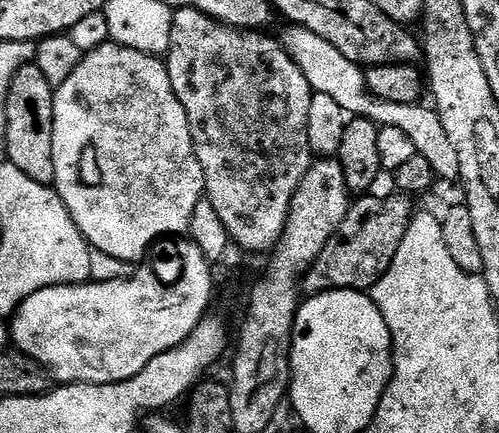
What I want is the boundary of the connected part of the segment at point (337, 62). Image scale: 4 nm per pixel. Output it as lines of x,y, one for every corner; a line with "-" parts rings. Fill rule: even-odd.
289,25
286,28
282,35
279,35
281,47
299,65
314,94
332,97
338,105
343,105
343,109
347,109
351,117
369,119
380,128
390,127
407,133
407,137
411,137
411,141
415,144
418,155
427,157
431,169
435,169
438,180
453,178
456,180
460,176
459,153
455,145
451,145
447,129
443,129
443,121
432,106
425,107
426,105
421,103
395,105
393,101
383,101
375,97
369,92
365,71
356,63
347,61
347,57
343,57
343,53
339,53
339,49
331,45
331,41
323,41
318,34
302,27

